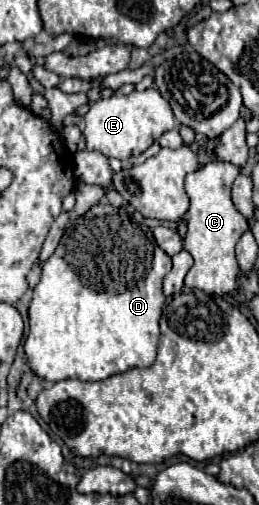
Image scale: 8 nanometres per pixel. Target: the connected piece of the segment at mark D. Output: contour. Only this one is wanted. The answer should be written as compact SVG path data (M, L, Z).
M94 205L78 217L62 235L60 245L44 261L38 285L30 301L30 333L24 353L30 369L46 381L80 379L102 381L132 367L150 367L158 349L158 321L164 307L162 279L170 271L172 259L156 245L152 231L134 221L126 211L112 205Z

